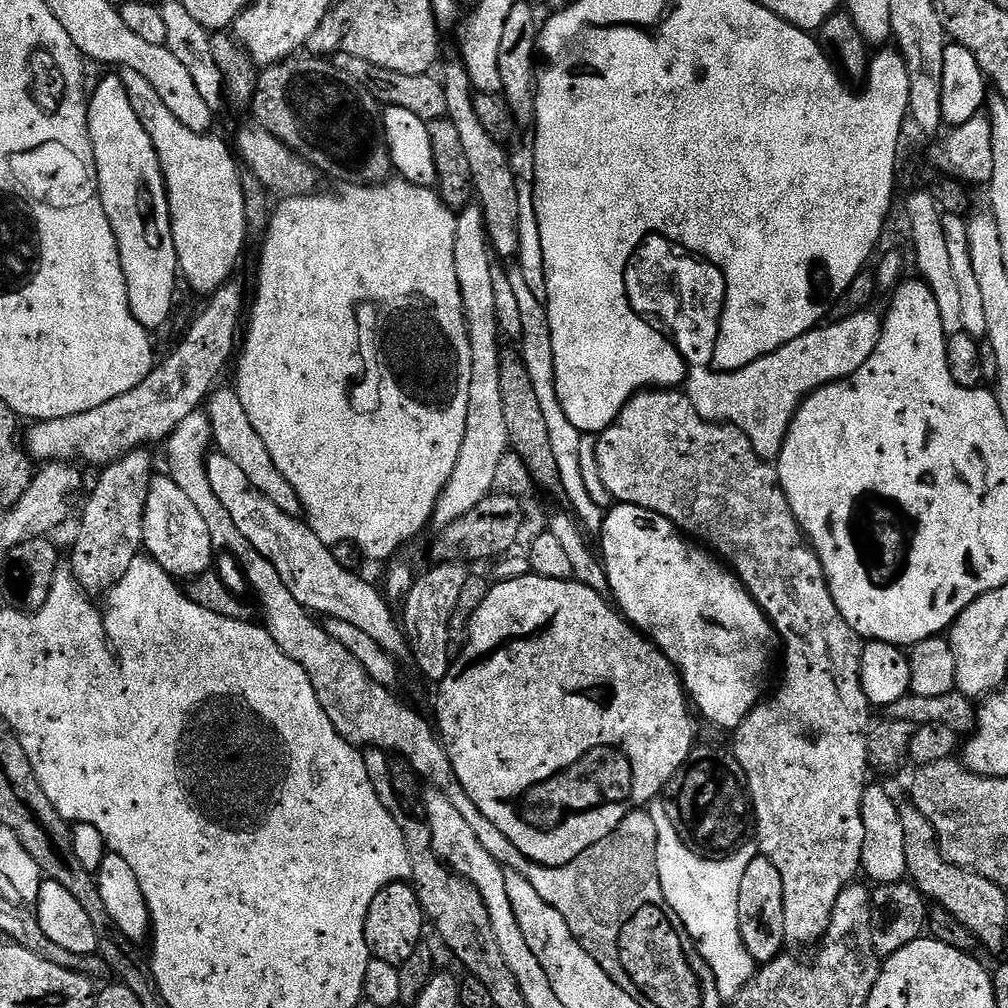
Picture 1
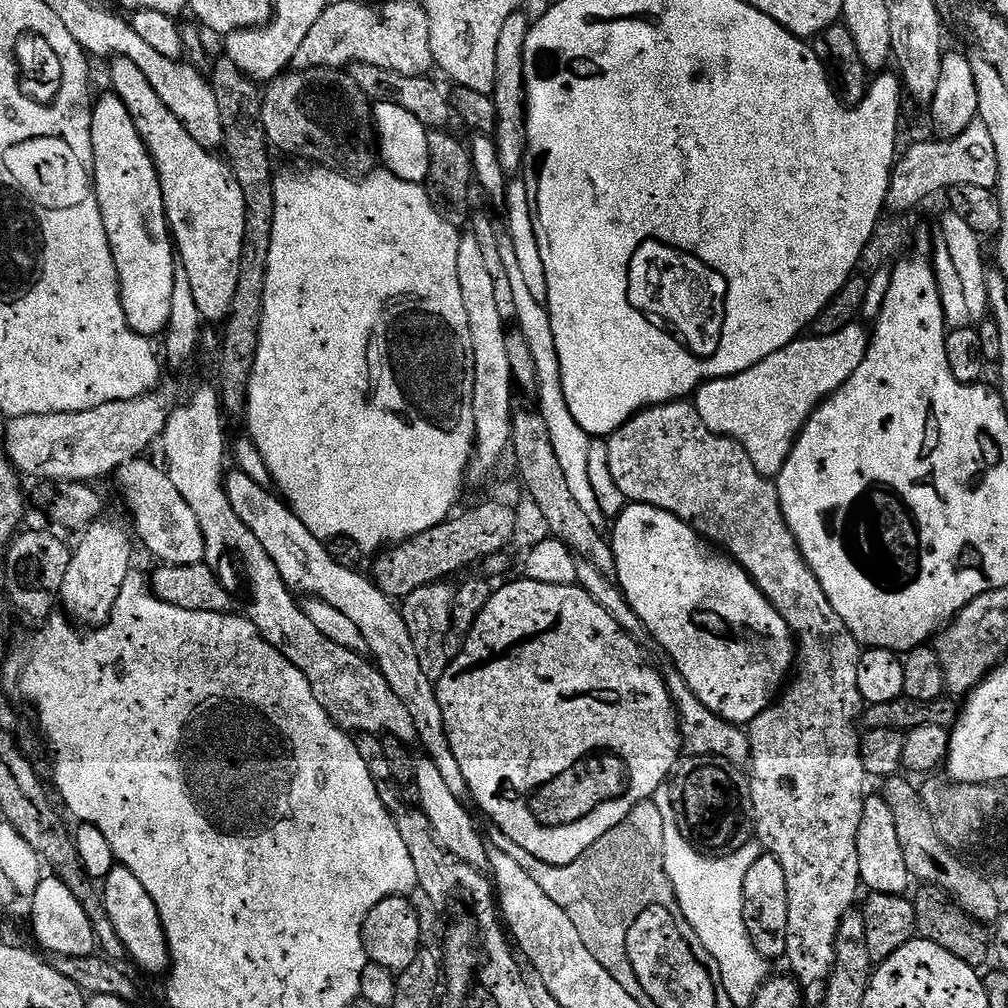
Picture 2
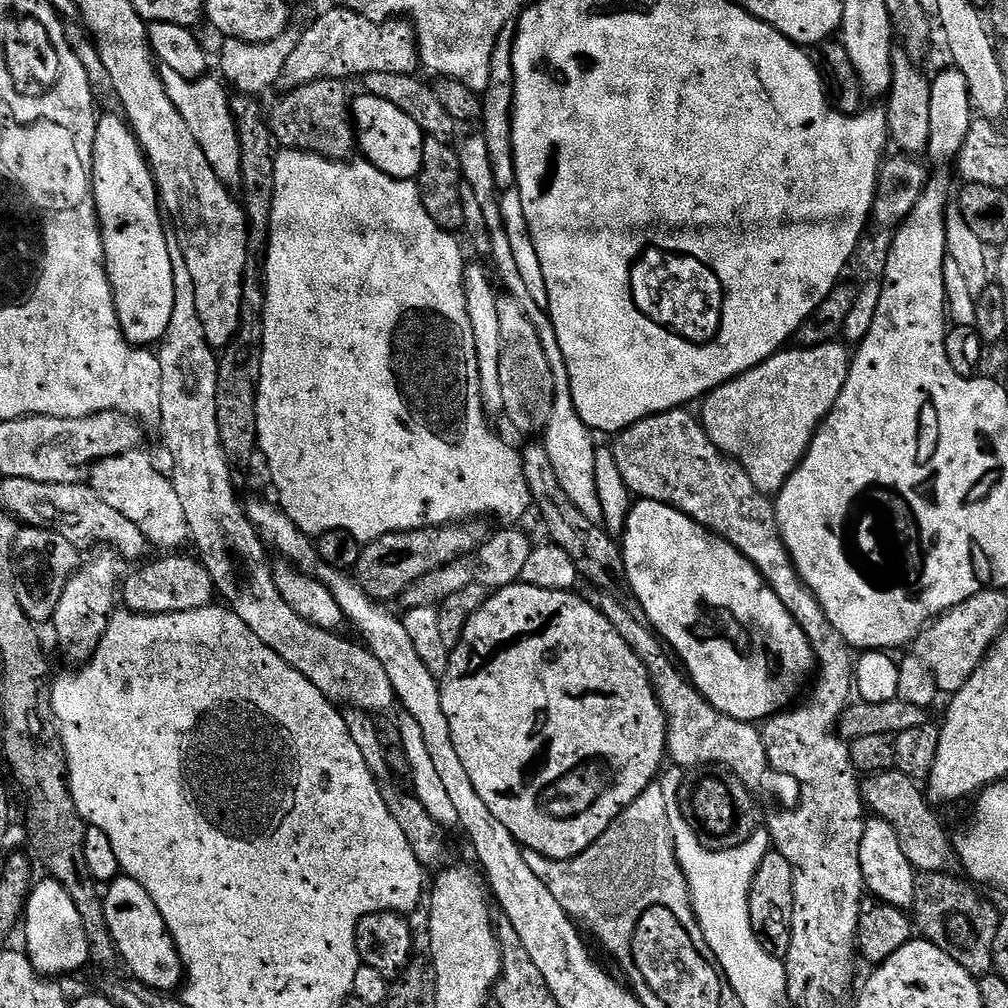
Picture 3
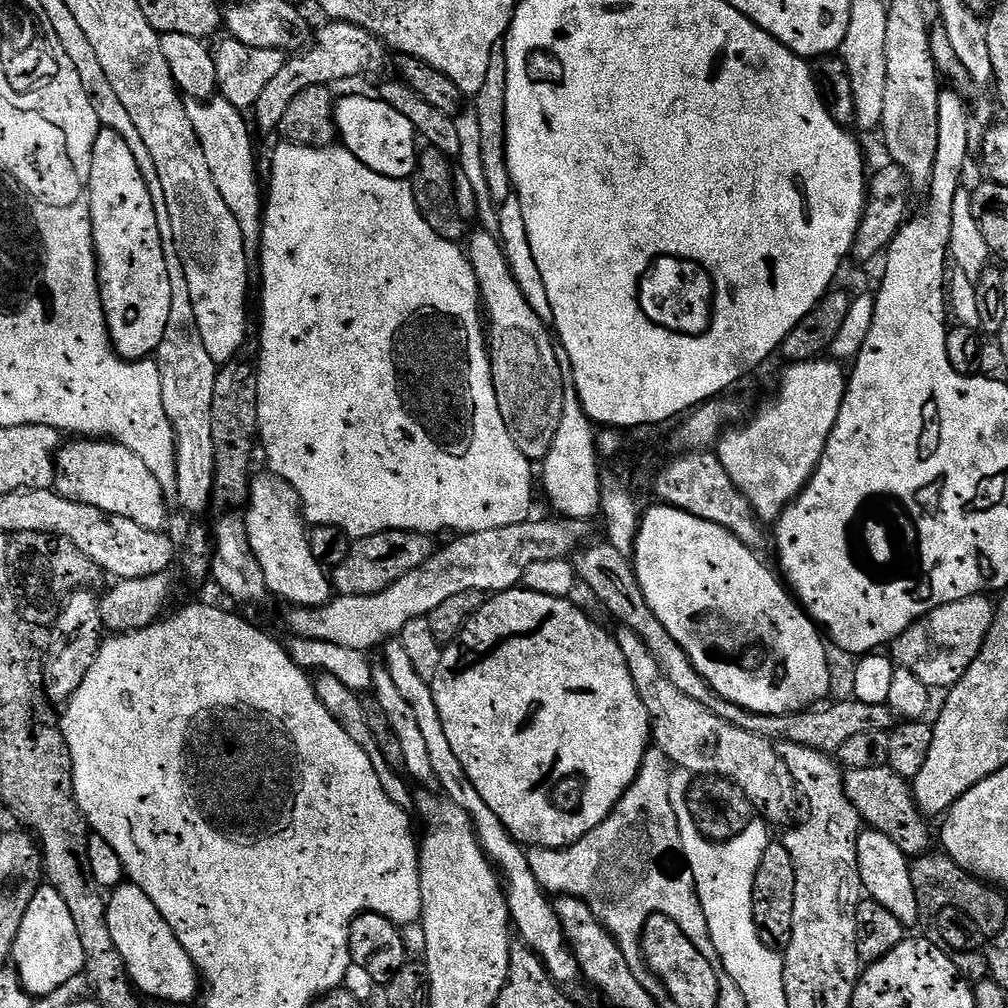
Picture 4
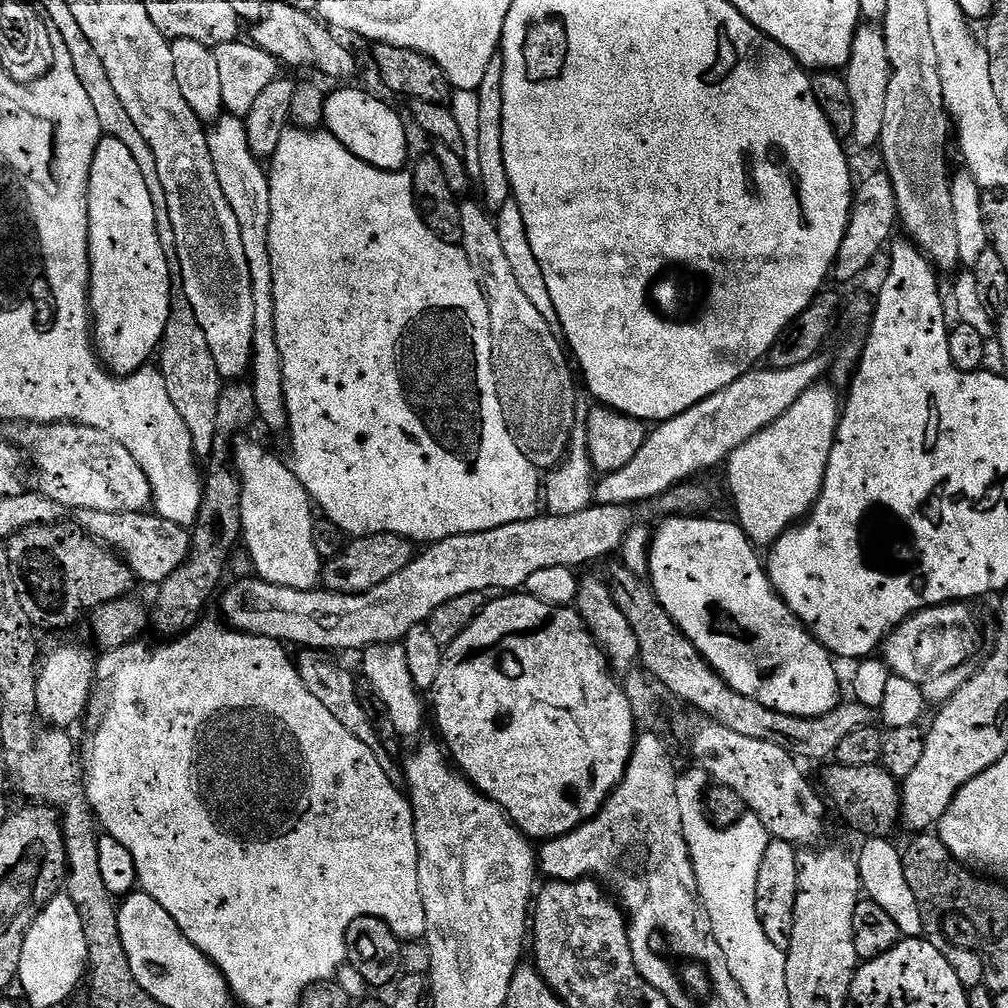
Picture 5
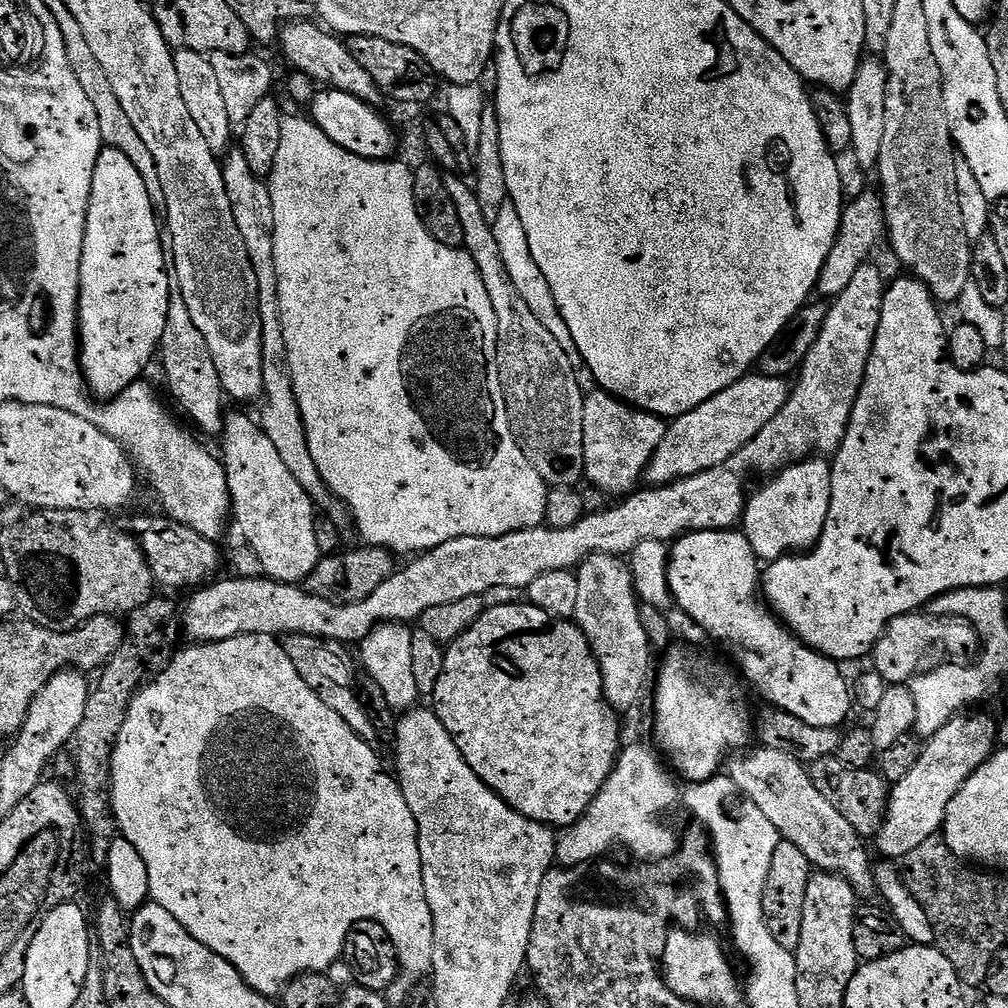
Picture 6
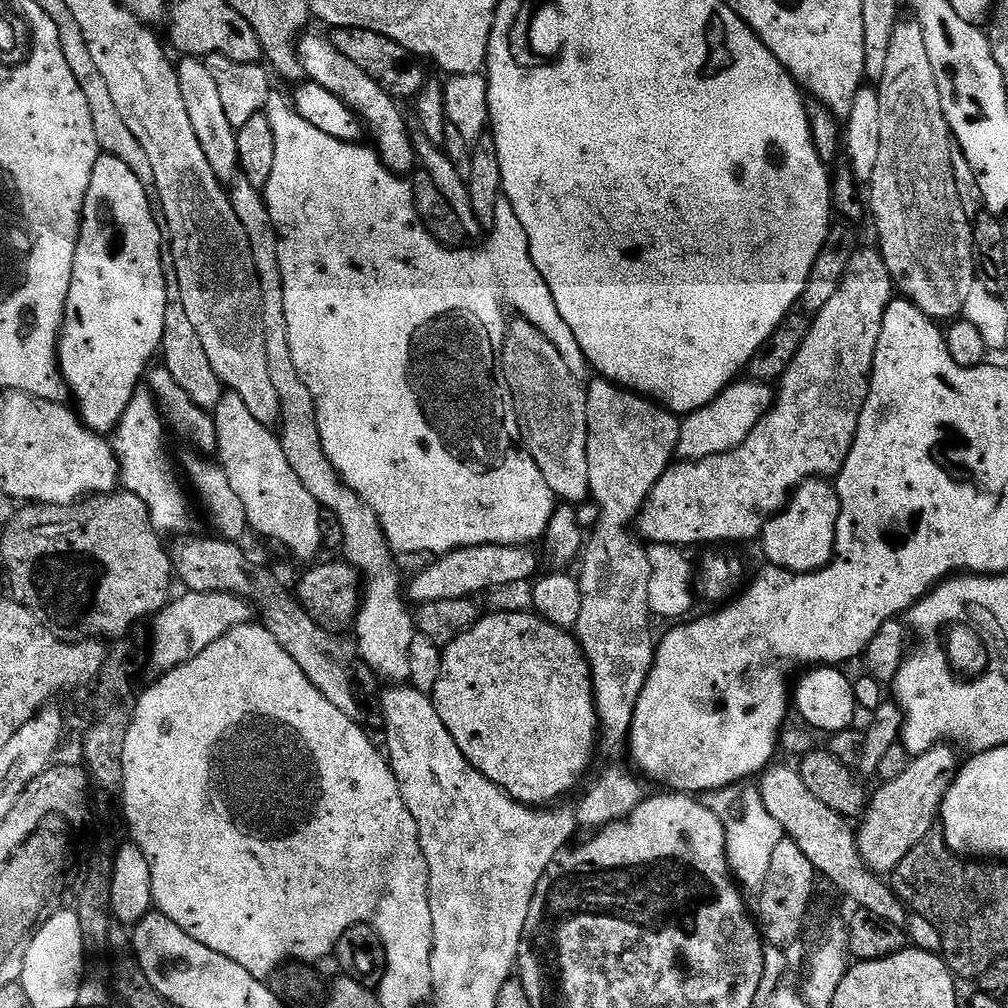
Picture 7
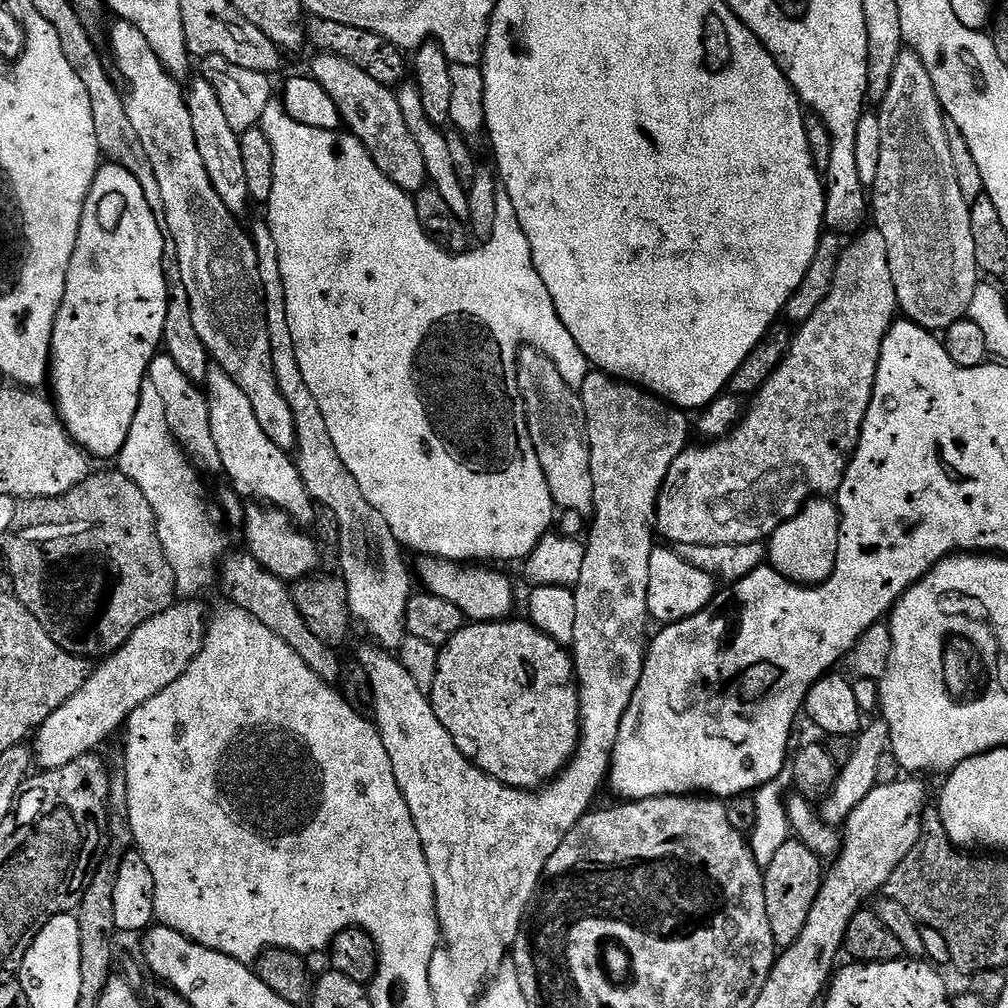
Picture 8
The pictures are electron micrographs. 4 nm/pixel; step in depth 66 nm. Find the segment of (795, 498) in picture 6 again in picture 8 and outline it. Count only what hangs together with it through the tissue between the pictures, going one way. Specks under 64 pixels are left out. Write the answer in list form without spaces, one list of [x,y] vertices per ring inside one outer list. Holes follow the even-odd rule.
[[[813,498],[794,518],[782,522],[766,541],[767,563],[794,584],[824,584],[836,565],[840,537],[840,509],[828,498]]]

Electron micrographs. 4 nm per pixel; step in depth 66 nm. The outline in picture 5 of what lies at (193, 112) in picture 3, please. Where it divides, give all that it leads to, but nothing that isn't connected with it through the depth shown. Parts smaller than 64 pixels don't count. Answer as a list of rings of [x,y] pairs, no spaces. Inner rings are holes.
[[[221,115],[207,129],[210,146],[210,162],[214,162],[214,174],[218,174],[218,186],[234,210],[238,230],[242,234],[242,247],[250,266],[250,286],[254,294],[254,342],[252,343],[252,367],[250,380],[254,390],[256,415],[259,423],[283,433],[288,427],[282,354],[278,350],[278,338],[274,334],[274,272],[270,266],[270,182],[265,165],[257,160],[246,142],[246,126],[238,116]]]

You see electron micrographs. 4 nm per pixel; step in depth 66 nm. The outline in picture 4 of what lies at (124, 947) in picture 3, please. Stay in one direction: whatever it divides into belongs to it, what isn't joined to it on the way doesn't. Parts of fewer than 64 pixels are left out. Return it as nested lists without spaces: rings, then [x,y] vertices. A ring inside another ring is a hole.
[[[125,882],[107,897],[107,902],[110,932],[114,944],[118,946],[118,954],[122,954],[122,962],[126,962],[128,978],[133,985],[145,997],[153,996],[168,1004],[190,1003],[196,991],[202,988],[202,977],[190,954],[178,940],[178,934],[170,928],[170,922],[166,922],[158,906],[146,898],[146,890]]]

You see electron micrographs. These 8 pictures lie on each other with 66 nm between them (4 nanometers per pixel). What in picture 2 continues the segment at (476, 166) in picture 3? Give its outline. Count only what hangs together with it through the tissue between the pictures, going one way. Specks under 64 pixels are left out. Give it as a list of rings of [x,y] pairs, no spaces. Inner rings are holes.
[[[497,227],[496,233],[498,234],[498,254],[502,258],[502,266],[506,269],[506,275],[510,278],[510,290],[514,294],[514,303],[518,306],[515,323],[518,325],[520,333],[527,338],[530,352],[534,354],[538,397],[540,396],[538,411],[543,416],[546,426],[550,426],[550,442],[554,442],[554,454],[558,454],[558,463],[562,465],[562,474],[566,477],[573,497],[578,501],[578,506],[582,506],[584,513],[590,517],[590,522],[594,522],[596,528],[603,529],[606,519],[602,514],[601,507],[598,506],[597,495],[594,494],[593,483],[590,482],[589,475],[590,446],[593,437],[588,436],[586,430],[582,430],[582,426],[578,426],[578,422],[574,422],[574,414],[570,414],[570,406],[566,406],[566,394],[562,390],[562,370],[558,362],[558,346],[554,346],[554,326],[550,322],[550,314],[546,305],[533,297],[532,291],[529,291],[528,284],[525,283],[520,263],[518,263],[517,251],[514,250],[514,242],[511,240],[511,234],[507,227]]]

